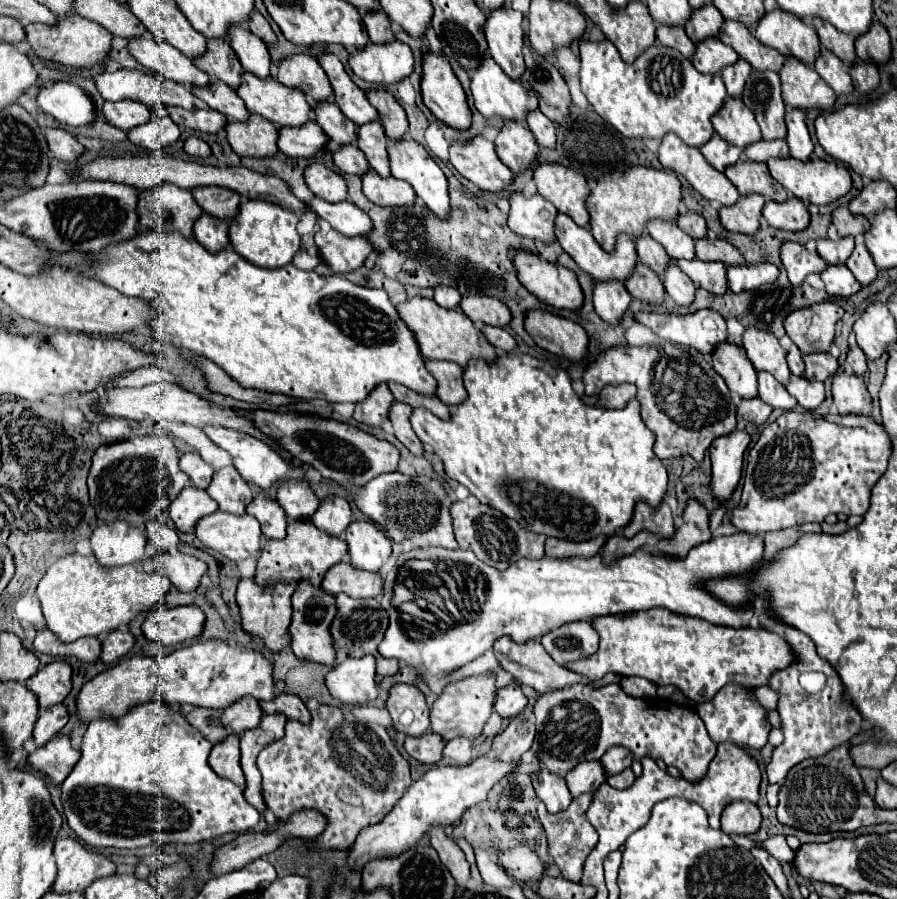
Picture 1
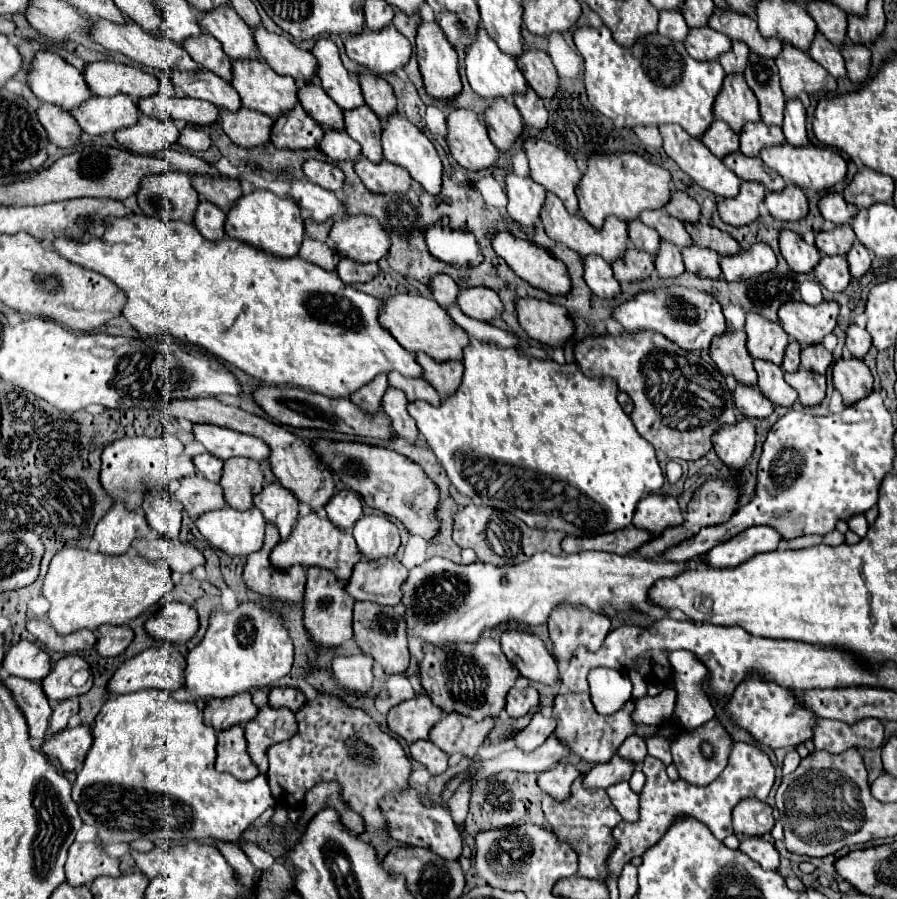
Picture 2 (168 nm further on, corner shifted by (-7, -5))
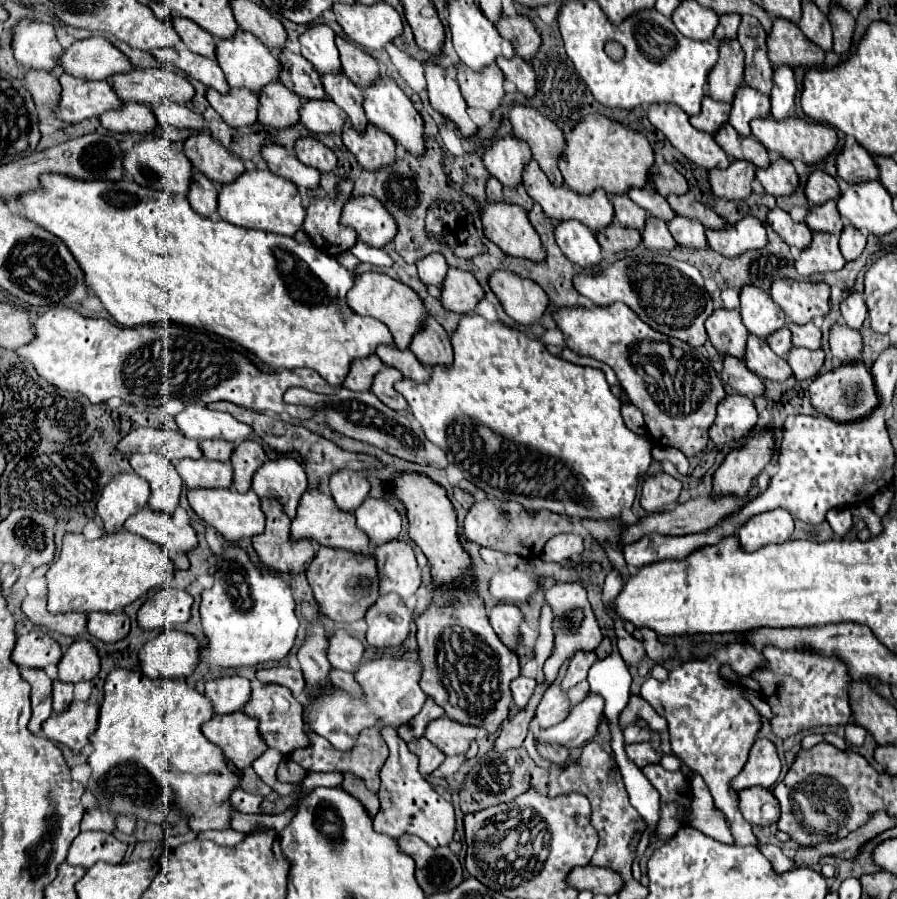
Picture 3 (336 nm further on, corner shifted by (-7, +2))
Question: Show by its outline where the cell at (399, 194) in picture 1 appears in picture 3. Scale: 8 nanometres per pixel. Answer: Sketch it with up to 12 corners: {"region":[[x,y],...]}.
{"region":[[373,125],[341,137],[357,163],[379,171],[397,159],[395,141]]}

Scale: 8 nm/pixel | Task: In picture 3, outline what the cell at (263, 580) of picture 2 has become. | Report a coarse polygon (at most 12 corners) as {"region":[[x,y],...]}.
{"region":[[263,499],[265,531],[253,539],[259,563],[305,573],[309,541],[291,543],[279,501]]}

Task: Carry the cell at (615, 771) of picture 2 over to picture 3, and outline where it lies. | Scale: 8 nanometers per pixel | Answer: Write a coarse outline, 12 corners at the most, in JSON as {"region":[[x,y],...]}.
{"region":[[649,743],[625,745],[627,759],[637,767],[659,763]]}

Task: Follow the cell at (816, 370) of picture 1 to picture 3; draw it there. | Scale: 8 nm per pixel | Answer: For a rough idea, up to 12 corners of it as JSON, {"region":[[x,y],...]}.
{"region":[[789,325],[793,345],[821,349],[821,331],[809,325]]}

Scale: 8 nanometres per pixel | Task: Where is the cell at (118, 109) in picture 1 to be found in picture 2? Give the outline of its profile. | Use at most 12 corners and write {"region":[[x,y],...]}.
{"region":[[127,94],[91,96],[71,114],[101,136],[135,124],[141,112]]}

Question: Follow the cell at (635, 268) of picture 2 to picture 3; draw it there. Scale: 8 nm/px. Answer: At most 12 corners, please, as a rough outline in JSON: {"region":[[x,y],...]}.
{"region":[[613,223],[597,235],[609,253],[633,251],[641,233]]}

